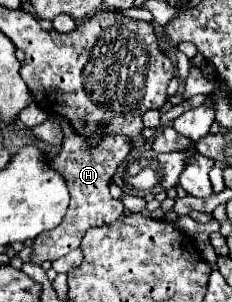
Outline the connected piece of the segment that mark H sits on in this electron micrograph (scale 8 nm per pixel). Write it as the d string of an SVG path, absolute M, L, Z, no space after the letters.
M50 115L50 117L60 123L62 133L64 133L62 151L58 157L52 159L52 167L66 177L72 199L70 199L70 207L62 219L62 225L58 225L58 231L44 231L42 235L38 235L38 239L34 239L32 263L54 261L54 259L78 249L84 233L90 227L108 225L122 215L124 203L116 201L110 195L108 187L110 187L110 179L112 179L116 167L132 151L132 141L126 135L104 135L104 137L98 137L94 147L90 147L88 139L84 135L76 133L74 127L70 123L66 123L66 119L62 119L60 115Z

